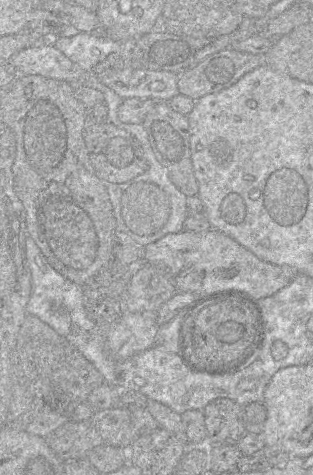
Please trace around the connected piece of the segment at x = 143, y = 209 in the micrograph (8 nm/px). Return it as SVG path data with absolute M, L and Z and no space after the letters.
M88 74L84 85L103 94L104 103L108 108L107 120L129 132L139 141L148 163L148 170L126 183L106 183L116 219L116 230L127 233L142 246L151 244L167 234L183 231L183 223L188 216L187 197L172 183L167 169L157 160L143 125L124 123L119 119L118 108L123 99L106 85L100 83L96 74Z

